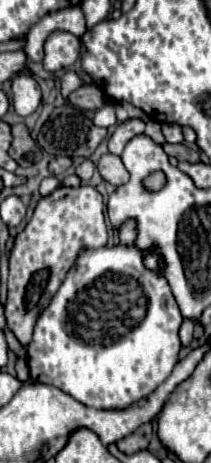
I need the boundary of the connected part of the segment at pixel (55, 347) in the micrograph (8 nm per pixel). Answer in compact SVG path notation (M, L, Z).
M135 243L99 249L81 249L79 257L93 257L93 277L65 277L49 307L41 313L33 341L27 345L27 365L33 383L55 385L79 403L95 409L127 409L153 393L179 361L179 327L183 315L159 271L145 267L145 257L157 251L143 251Z

